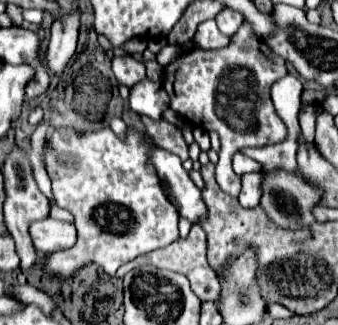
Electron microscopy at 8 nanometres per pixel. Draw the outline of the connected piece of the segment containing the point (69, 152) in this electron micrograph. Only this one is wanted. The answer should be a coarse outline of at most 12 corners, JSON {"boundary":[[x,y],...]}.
{"boundary":[[58,128],[44,154],[72,249],[108,276],[178,238],[178,210],[134,128]]}

